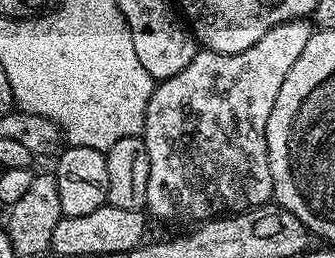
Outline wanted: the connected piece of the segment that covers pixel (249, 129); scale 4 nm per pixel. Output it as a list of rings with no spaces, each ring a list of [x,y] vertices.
[[[306,18],[290,19],[269,29],[261,41],[249,45],[249,49],[241,53],[222,55],[199,49],[189,65],[176,76],[156,82],[155,92],[149,97],[141,136],[149,153],[146,210],[152,216],[206,221],[272,202],[275,190],[267,152],[269,113],[273,113],[273,101],[277,101],[277,93],[281,93],[289,69],[293,69],[297,57],[301,57],[301,49],[309,45],[312,33],[312,24]]]

